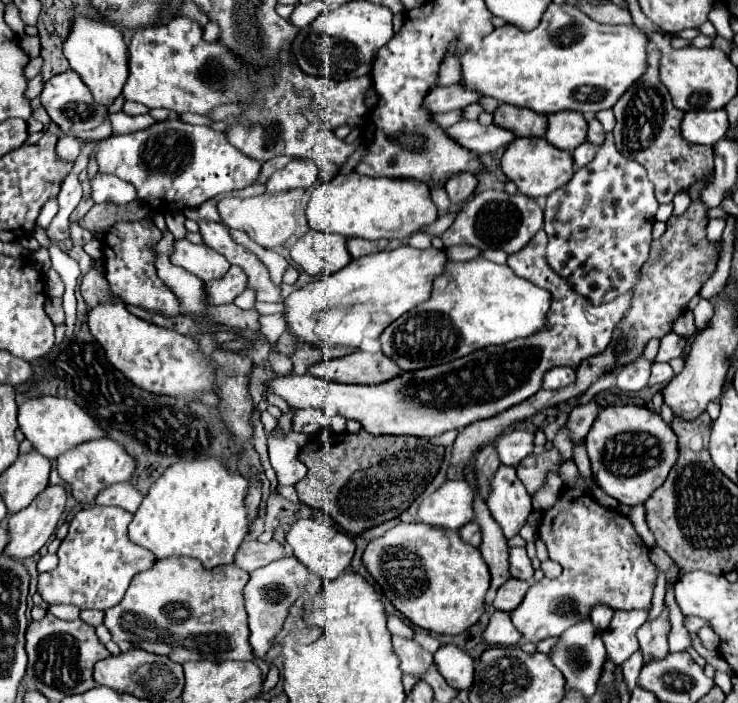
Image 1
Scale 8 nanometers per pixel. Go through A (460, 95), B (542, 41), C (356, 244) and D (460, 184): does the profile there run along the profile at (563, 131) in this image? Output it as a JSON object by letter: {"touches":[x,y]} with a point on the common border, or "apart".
{"A":"apart","B":{"touches":[569,109]},"C":"apart","D":"apart"}

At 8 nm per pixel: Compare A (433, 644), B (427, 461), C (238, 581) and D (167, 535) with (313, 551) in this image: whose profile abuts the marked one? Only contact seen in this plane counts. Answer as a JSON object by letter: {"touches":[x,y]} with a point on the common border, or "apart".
{"A":"apart","B":{"touches":[341,528]},"C":"apart","D":"apart"}

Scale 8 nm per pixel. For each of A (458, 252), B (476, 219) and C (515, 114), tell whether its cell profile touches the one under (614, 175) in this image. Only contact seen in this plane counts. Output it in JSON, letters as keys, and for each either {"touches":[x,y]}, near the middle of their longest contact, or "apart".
{"A":"apart","B":{"touches":[543,216]},"C":"apart"}

